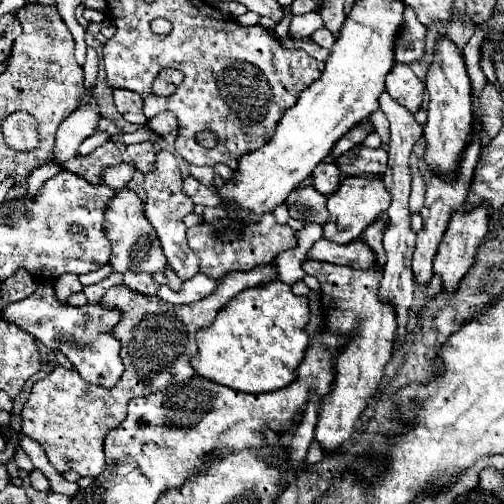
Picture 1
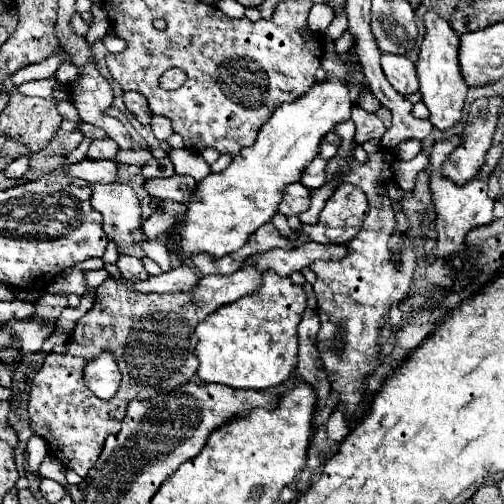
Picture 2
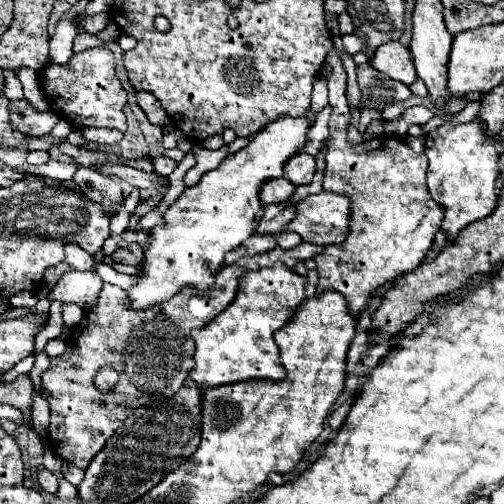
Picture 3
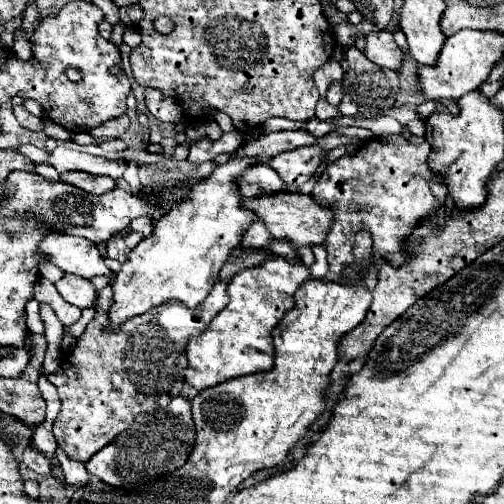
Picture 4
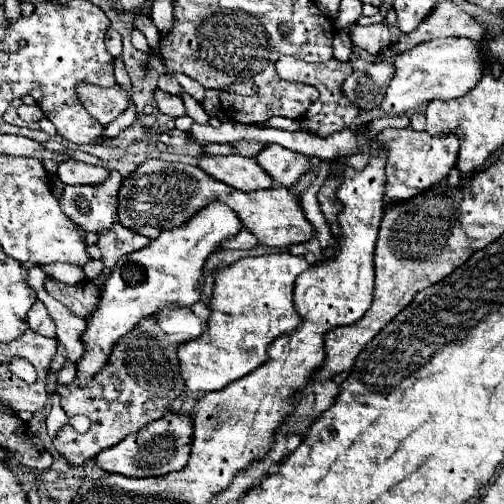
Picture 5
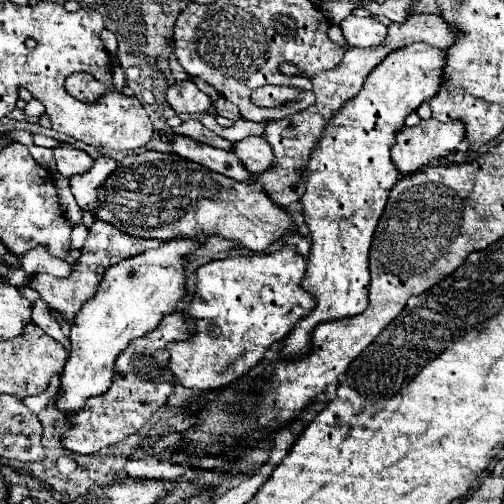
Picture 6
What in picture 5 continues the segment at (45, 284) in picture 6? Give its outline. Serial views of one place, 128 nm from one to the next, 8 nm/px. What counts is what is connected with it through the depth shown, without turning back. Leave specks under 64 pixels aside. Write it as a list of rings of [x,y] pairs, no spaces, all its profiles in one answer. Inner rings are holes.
[[[114,224],[112,230],[98,236],[98,248],[104,254],[104,264],[106,264],[104,272],[108,274],[124,254],[136,252],[136,250],[144,248],[148,242],[150,240],[146,236],[140,236],[138,232],[132,232],[132,230],[124,228],[122,224]],[[48,278],[46,290],[50,296],[60,300],[64,306],[68,306],[80,318],[86,318],[86,314],[90,314],[94,310],[94,306],[98,304],[98,286],[92,282],[68,286],[68,284]]]

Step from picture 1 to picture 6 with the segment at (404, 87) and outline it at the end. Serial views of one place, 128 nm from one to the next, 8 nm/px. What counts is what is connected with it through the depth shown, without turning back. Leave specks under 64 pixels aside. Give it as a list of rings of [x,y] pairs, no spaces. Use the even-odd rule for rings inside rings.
[[[354,14],[342,20],[340,28],[342,28],[342,34],[348,46],[356,46],[356,48],[374,48],[384,42],[386,32],[388,32],[388,28],[382,22],[378,22],[376,18],[372,16],[360,18]]]

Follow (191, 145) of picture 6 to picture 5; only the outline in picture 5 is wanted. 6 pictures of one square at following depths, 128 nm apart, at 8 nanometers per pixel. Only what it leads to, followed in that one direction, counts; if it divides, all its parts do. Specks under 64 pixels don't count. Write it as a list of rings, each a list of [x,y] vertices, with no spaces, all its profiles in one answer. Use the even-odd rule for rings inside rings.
[[[202,154],[200,168],[206,174],[214,176],[218,182],[224,182],[242,192],[276,186],[272,176],[268,176],[268,172],[264,172],[264,168],[260,168],[260,164],[254,158]]]

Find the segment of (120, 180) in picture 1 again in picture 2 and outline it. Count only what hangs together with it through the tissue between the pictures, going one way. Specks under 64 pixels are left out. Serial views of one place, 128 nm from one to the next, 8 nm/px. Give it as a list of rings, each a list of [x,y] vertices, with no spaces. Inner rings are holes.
[[[82,160],[78,164],[68,166],[68,176],[82,178],[82,180],[88,180],[92,184],[98,184],[98,182],[108,184],[108,182],[116,182],[118,164],[116,162],[106,162],[106,160],[100,160],[100,162]]]

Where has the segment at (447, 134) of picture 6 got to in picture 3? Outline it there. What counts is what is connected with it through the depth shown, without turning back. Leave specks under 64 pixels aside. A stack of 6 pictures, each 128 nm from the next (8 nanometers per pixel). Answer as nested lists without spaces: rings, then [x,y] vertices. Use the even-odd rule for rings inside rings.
[[[336,48],[328,52],[326,60],[332,64],[332,76],[328,78],[332,116],[328,122],[330,140],[322,184],[326,192],[344,194],[352,200],[352,226],[342,244],[326,246],[324,252],[316,256],[316,272],[320,278],[316,292],[340,292],[346,298],[350,314],[358,318],[378,288],[394,284],[402,274],[420,266],[434,242],[434,234],[440,230],[444,212],[440,210],[442,206],[430,198],[426,186],[428,158],[424,154],[416,154],[408,144],[392,136],[378,136],[362,144],[350,142],[347,130],[350,106],[344,94],[346,70]]]

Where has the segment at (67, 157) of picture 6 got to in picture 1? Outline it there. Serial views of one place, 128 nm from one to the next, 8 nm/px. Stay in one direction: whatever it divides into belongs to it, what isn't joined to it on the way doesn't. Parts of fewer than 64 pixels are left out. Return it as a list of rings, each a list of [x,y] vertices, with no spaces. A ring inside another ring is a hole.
[[[122,188],[110,200],[110,206],[106,210],[106,234],[112,244],[110,266],[114,272],[124,274],[126,270],[132,270],[156,274],[166,268],[166,256],[160,248],[160,240],[156,240],[156,232],[152,232],[152,224],[148,224],[144,216],[144,204],[140,202],[134,190]]]

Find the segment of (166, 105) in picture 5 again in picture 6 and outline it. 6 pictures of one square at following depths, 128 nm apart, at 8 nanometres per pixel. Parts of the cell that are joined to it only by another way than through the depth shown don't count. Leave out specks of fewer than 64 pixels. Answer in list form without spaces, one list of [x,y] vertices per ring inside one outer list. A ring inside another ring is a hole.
[[[184,80],[184,82],[178,82],[176,86],[170,86],[166,90],[166,102],[178,114],[182,114],[182,112],[202,114],[212,104],[210,98],[204,92],[200,92],[192,80]]]

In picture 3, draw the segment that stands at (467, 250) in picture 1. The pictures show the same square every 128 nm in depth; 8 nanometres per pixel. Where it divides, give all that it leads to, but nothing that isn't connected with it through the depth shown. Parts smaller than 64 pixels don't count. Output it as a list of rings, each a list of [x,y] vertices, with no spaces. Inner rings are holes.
[[[476,118],[470,124],[442,124],[434,132],[426,136],[426,156],[430,160],[428,166],[428,188],[432,200],[444,208],[444,218],[440,230],[448,236],[448,240],[456,240],[458,232],[484,216],[490,216],[496,208],[496,178],[498,178],[498,154],[494,148],[494,138],[484,134],[484,124]]]

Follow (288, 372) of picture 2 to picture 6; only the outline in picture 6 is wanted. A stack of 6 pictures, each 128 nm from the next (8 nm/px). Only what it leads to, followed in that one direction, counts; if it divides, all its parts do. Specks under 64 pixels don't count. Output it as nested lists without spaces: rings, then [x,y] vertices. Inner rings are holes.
[[[292,246],[272,254],[214,260],[200,266],[196,276],[198,292],[188,306],[188,320],[194,320],[196,330],[188,340],[170,342],[166,348],[176,380],[198,392],[220,390],[244,376],[314,306],[314,298],[300,288],[304,258]]]

